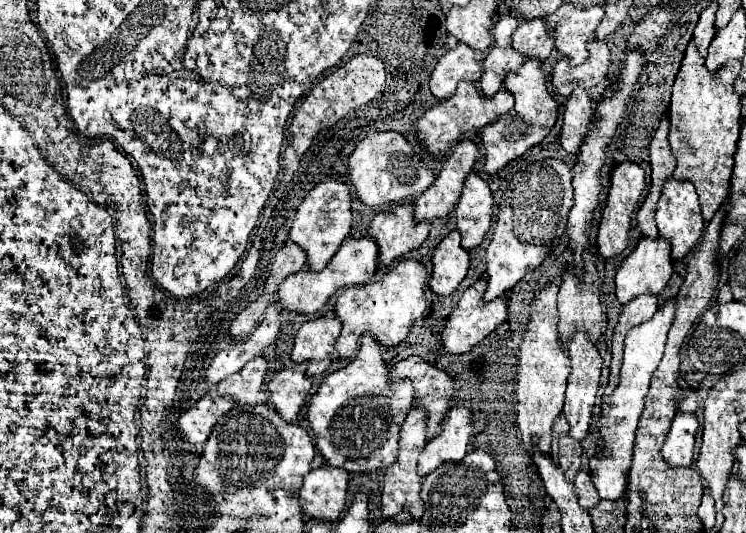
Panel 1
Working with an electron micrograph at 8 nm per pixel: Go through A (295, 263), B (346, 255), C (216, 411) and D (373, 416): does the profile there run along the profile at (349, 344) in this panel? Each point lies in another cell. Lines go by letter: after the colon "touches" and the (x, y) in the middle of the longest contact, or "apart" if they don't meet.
A: apart
B: touches (356, 285)
C: apart
D: touches (359, 340)

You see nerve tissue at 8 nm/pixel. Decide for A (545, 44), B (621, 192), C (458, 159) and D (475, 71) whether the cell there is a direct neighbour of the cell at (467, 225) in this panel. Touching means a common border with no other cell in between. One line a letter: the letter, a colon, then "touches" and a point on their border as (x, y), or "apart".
A: apart
B: apart
C: touches (461, 190)
D: apart

